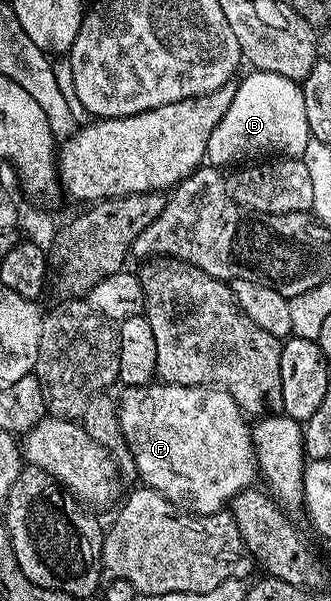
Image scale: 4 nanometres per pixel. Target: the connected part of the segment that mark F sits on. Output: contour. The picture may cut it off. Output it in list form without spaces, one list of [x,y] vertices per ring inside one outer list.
[[[154,381],[148,387],[125,387],[119,395],[117,412],[119,413],[119,423],[123,425],[123,437],[135,457],[135,465],[140,482],[151,490],[159,492],[165,499],[171,500],[175,506],[183,511],[188,511],[194,515],[215,515],[226,510],[229,500],[234,499],[241,491],[246,491],[258,482],[259,472],[257,469],[257,451],[253,447],[253,433],[247,416],[241,410],[241,406],[233,400],[231,393],[221,390],[220,387],[212,385],[202,385],[200,387],[184,387],[178,383],[162,383]]]

